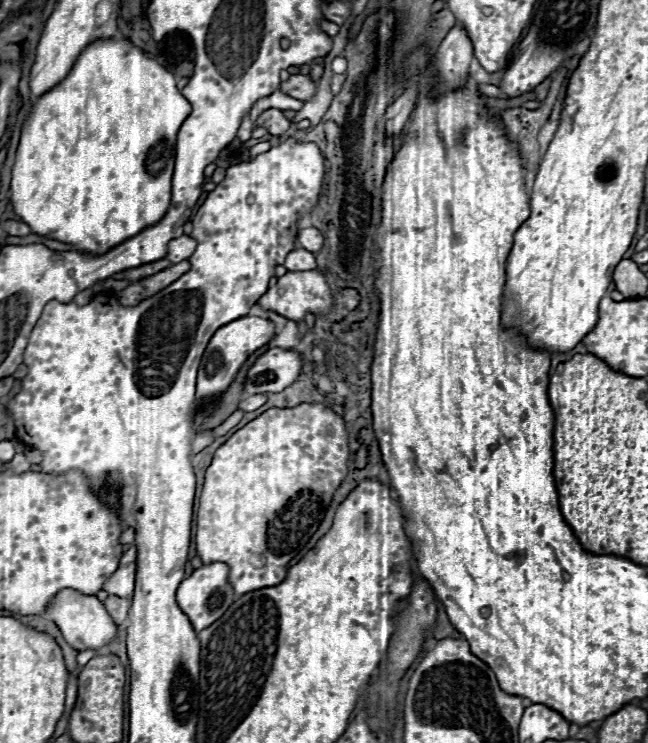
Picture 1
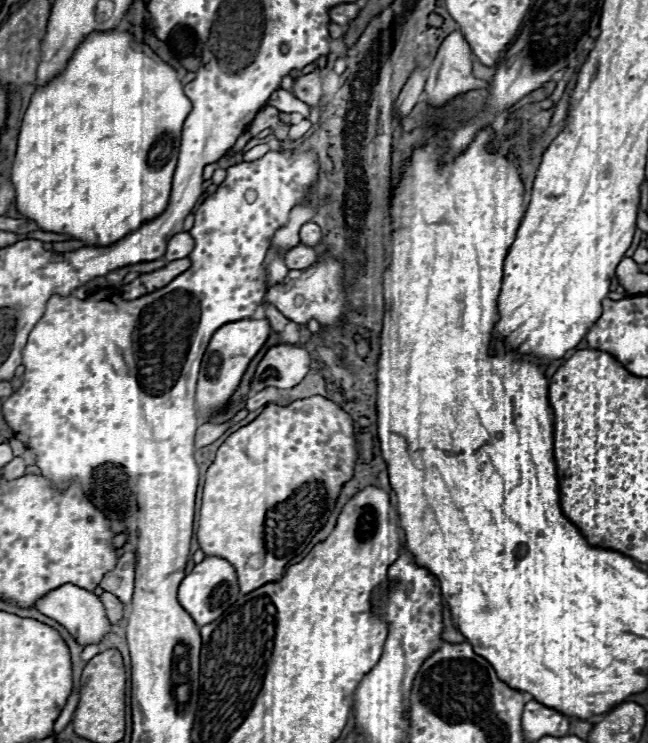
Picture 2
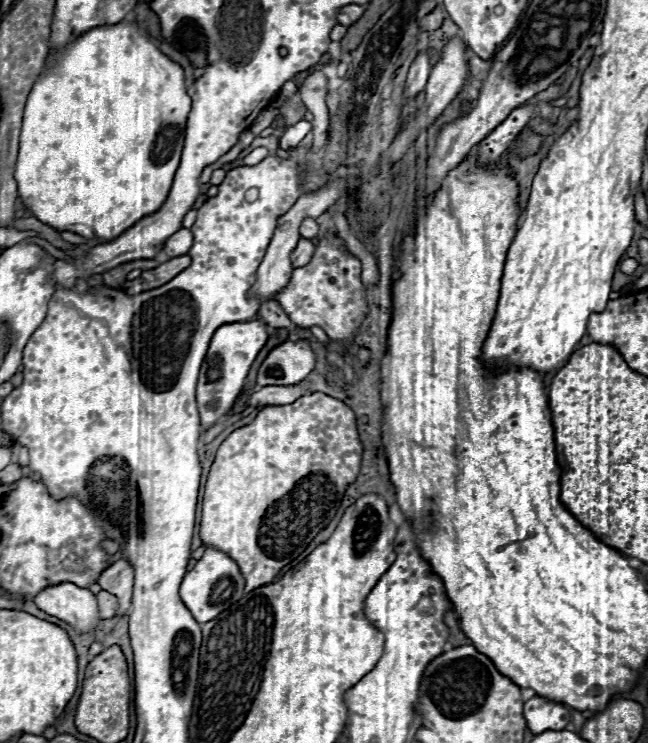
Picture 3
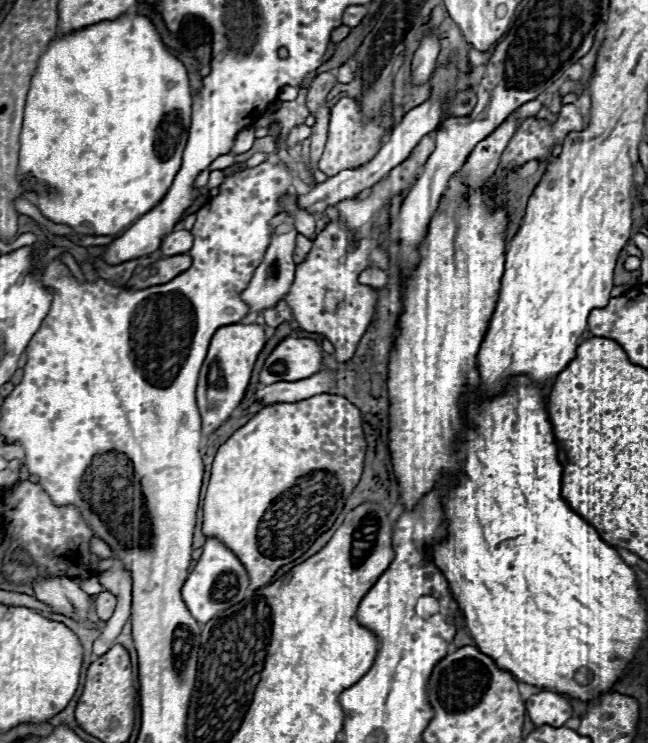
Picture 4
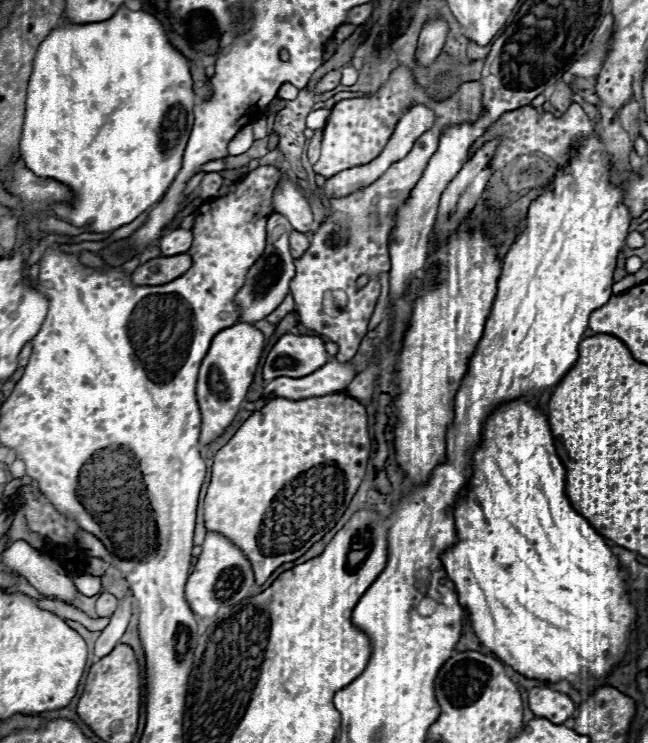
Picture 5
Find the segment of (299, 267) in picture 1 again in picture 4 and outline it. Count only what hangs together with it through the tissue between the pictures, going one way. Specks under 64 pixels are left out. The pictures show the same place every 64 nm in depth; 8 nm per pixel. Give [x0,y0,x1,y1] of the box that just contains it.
[294,234,312,264]

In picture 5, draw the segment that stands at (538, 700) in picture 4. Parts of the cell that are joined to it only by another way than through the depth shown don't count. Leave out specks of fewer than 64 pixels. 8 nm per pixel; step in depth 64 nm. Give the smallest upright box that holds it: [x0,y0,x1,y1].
[528,688,576,724]

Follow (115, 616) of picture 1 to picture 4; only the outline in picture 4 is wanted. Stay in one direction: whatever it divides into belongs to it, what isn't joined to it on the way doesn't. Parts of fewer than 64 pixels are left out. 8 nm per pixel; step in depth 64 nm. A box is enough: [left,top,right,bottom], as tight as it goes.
[96,592,116,620]

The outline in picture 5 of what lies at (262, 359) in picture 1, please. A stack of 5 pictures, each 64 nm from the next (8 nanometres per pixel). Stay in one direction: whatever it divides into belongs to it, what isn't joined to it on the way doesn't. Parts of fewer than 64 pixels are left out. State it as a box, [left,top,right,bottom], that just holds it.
[262,334,328,382]

